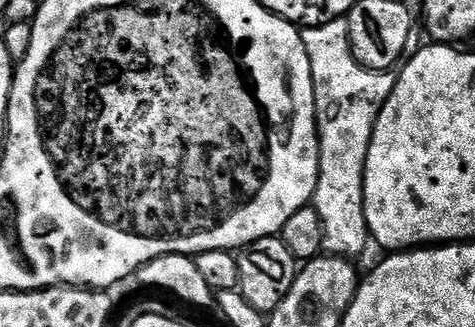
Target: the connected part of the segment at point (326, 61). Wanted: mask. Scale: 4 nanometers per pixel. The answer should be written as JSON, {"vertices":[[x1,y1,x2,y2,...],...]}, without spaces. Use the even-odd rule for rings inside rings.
{"vertices":[[346,17,304,28,302,34,313,75,315,125,319,128,319,178,313,208,321,215,323,253,356,259,369,246,363,186,365,159,377,115,381,115,381,107,385,107,399,74,389,69,366,69,357,63,347,34]]}

